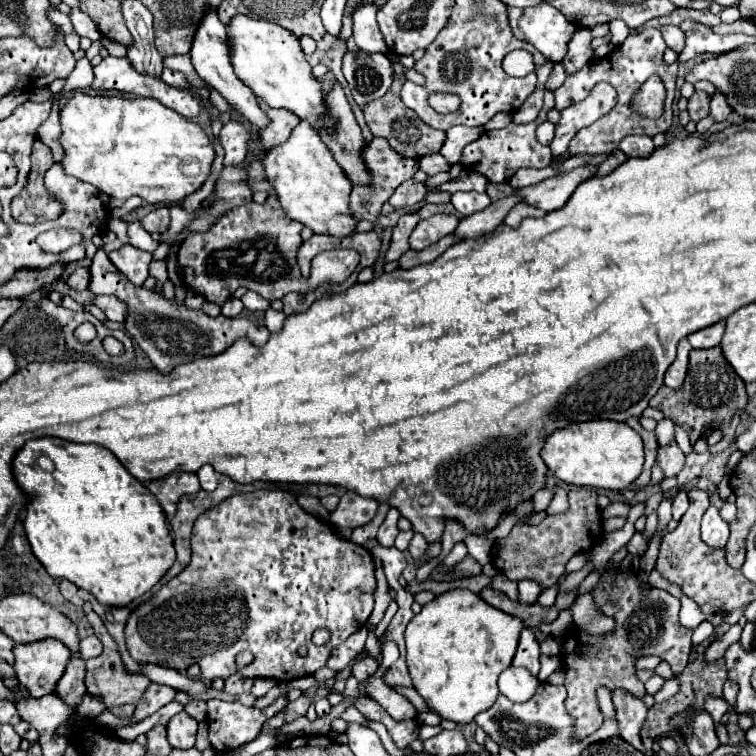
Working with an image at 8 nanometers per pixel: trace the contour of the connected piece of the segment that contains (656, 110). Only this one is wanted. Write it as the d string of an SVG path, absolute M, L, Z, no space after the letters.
M654 75L654 77L650 77L650 79L642 85L642 89L636 93L632 107L634 107L640 115L656 119L656 117L662 115L664 95L666 95L664 85L662 85L660 77Z

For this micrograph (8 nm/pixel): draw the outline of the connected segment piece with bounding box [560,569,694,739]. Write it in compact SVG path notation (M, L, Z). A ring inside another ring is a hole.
M620 569L614 573L612 583L598 583L592 587L592 597L596 607L605 615L614 617L616 627L606 635L592 635L584 631L582 627L572 627L564 633L562 643L562 663L566 671L564 687L568 689L566 707L570 717L576 725L576 735L582 739L590 733L594 733L604 717L598 707L596 689L600 685L608 687L610 691L624 689L638 699L644 699L646 689L644 683L636 675L636 659L646 655L656 655L670 663L672 671L682 673L682 669L688 665L690 649L692 649L692 629L686 629L678 621L680 601L672 597L670 593L662 589L650 589L648 593L642 593L642 583L636 573L622 573Z

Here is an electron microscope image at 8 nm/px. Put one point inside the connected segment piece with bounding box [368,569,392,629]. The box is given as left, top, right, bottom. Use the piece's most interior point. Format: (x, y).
(382, 596)

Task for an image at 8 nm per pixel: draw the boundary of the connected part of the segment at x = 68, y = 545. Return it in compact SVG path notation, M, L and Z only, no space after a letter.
M44 437L26 443L24 453L30 455L14 459L14 477L30 497L24 529L48 575L72 581L106 607L128 607L174 565L176 551L160 503L108 449Z

